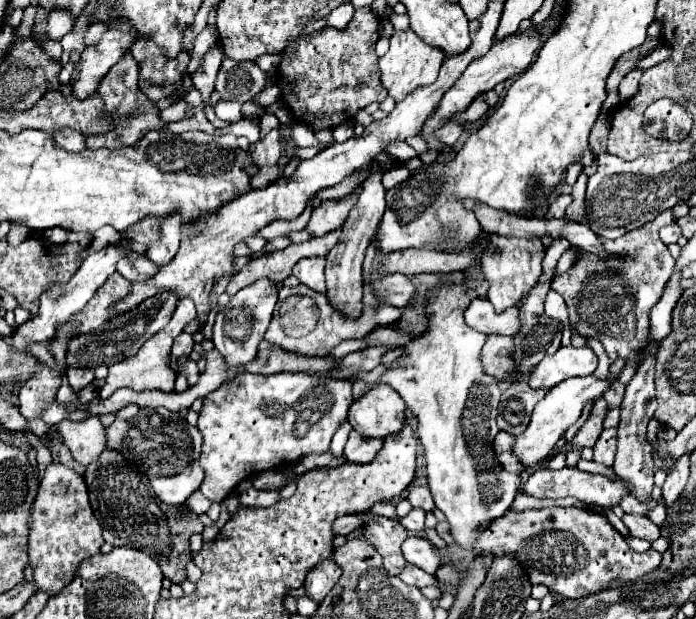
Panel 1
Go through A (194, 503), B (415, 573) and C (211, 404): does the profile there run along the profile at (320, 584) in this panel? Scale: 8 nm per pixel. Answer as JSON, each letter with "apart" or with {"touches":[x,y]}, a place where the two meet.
{"A":"apart","B":"apart","C":"apart"}

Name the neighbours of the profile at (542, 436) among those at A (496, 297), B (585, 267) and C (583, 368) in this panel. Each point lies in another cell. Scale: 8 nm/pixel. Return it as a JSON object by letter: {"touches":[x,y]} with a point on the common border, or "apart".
{"A":"apart","B":{"touches":[617,375]},"C":{"touches":[568,378]}}

